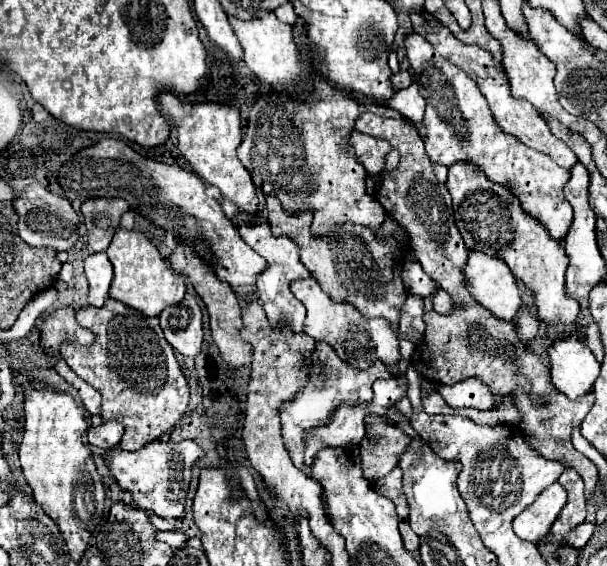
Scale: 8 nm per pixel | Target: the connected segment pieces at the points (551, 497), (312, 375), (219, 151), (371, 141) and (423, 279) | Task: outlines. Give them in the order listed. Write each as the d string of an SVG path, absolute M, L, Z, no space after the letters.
M555 481L537 499L513 519L515 534L526 541L537 543L539 538L547 537L553 521L567 503L567 491Z
M317 343L315 351L313 351L313 365L309 371L309 383L301 389L301 393L295 395L293 401L281 405L281 427L283 427L283 439L285 439L285 447L293 459L295 465L303 465L303 431L317 427L317 425L325 425L331 421L333 411L339 403L367 403L373 397L371 385L381 379L381 377L389 377L389 369L377 361L373 363L369 369L355 369L349 363L341 361L337 357L337 353L327 345L327 343Z
M161 93L159 103L177 128L177 141L181 155L191 163L193 171L215 185L221 191L223 199L235 203L241 213L253 215L257 211L257 189L251 181L249 171L237 157L237 147L241 143L241 117L235 107L217 105L217 103L203 103L203 105L185 105L173 93Z
M353 131L347 139L349 147L353 149L357 161L365 167L367 175L375 177L383 171L385 167L385 159L387 159L387 153L391 149L391 145L383 139L375 139L375 137L369 137L365 133L359 133L359 131Z
M405 261L403 271L401 271L401 279L403 279L403 285L405 285L407 293L411 293L411 295L429 297L437 289L433 279L421 269L419 261Z

